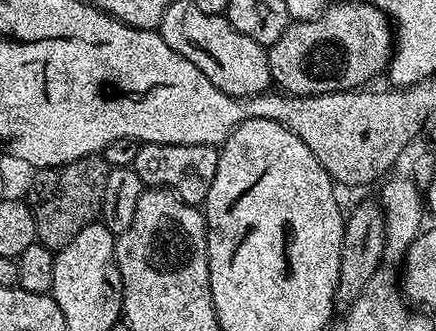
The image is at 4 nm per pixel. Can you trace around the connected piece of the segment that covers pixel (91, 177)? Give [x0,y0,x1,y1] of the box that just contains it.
[25,154,111,251]

